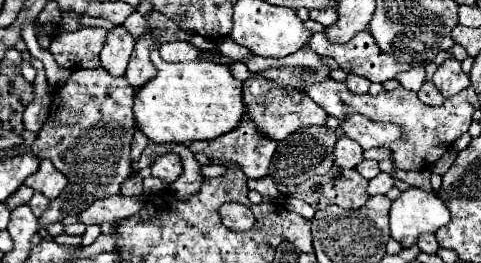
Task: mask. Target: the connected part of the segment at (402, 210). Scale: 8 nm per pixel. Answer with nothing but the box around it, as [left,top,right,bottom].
[390,187,450,247]

